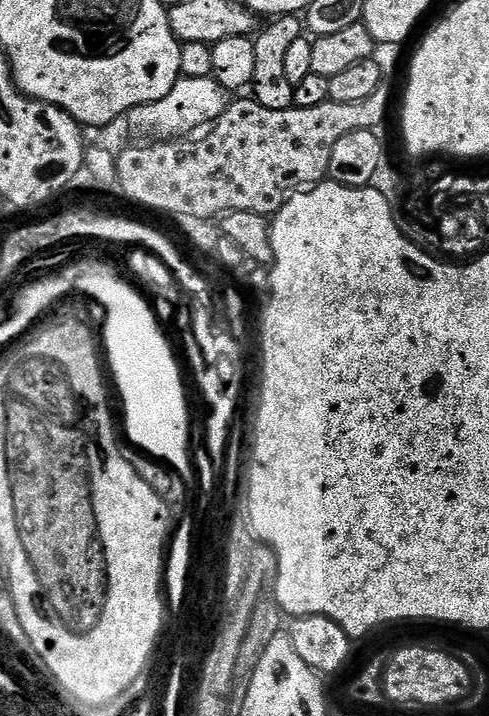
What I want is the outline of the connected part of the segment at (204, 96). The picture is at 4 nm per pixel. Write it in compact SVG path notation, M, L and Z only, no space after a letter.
M211 77L184 78L175 84L174 89L158 102L143 104L128 112L131 131L154 134L161 139L181 139L189 137L190 132L207 127L224 113L228 105L225 89Z

